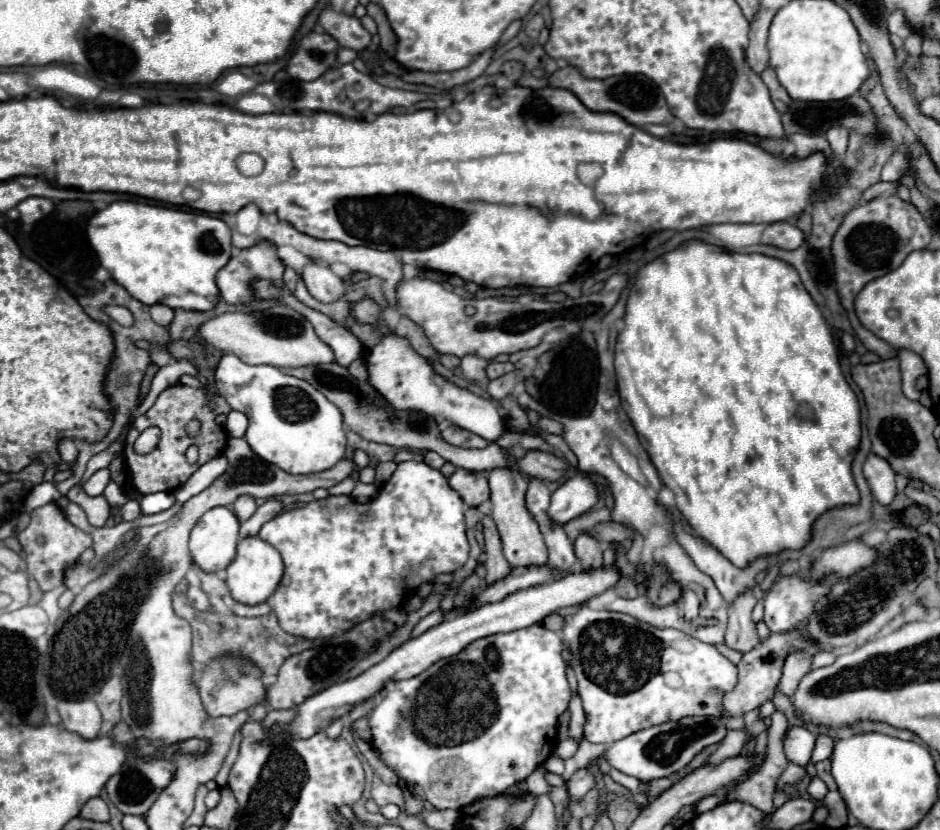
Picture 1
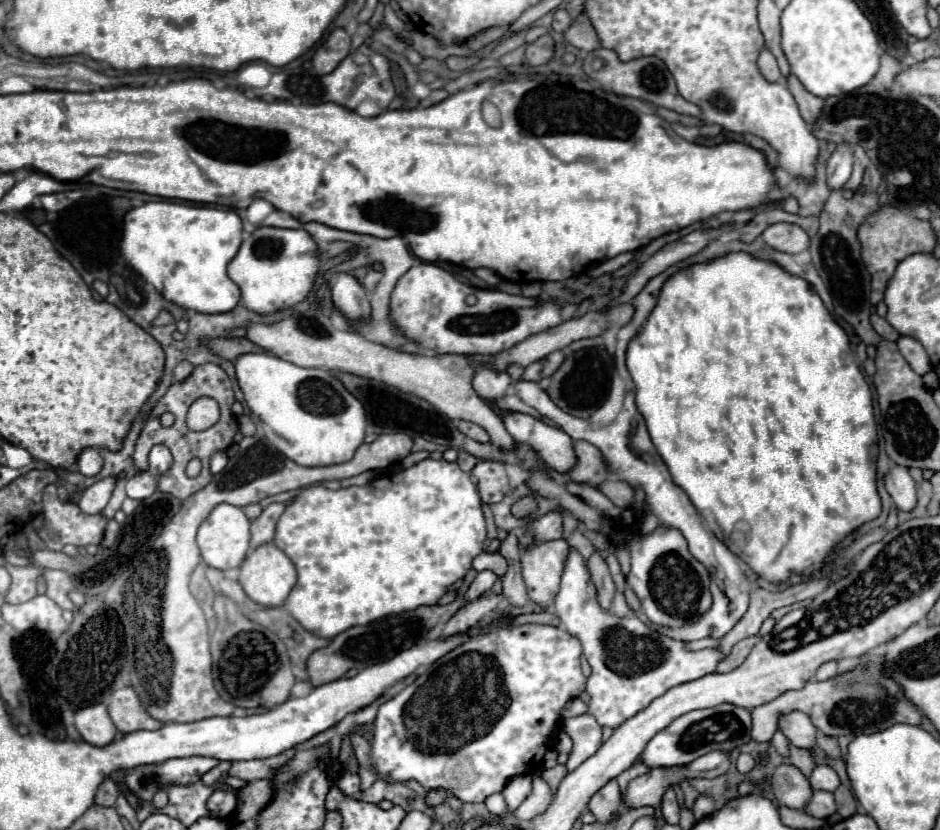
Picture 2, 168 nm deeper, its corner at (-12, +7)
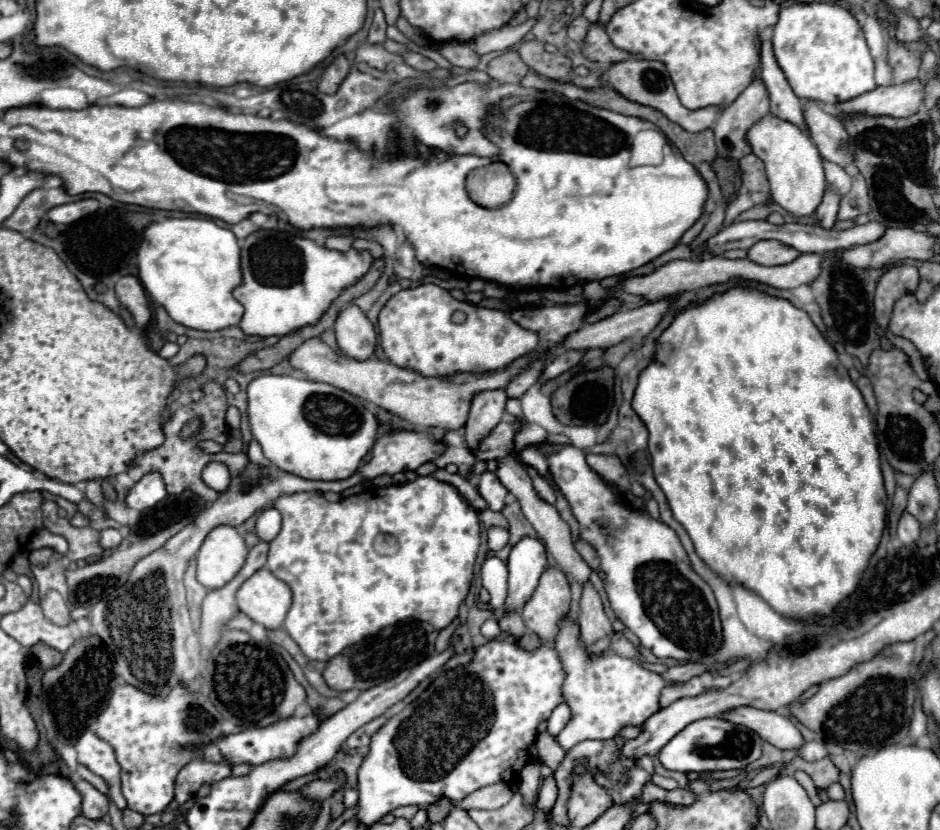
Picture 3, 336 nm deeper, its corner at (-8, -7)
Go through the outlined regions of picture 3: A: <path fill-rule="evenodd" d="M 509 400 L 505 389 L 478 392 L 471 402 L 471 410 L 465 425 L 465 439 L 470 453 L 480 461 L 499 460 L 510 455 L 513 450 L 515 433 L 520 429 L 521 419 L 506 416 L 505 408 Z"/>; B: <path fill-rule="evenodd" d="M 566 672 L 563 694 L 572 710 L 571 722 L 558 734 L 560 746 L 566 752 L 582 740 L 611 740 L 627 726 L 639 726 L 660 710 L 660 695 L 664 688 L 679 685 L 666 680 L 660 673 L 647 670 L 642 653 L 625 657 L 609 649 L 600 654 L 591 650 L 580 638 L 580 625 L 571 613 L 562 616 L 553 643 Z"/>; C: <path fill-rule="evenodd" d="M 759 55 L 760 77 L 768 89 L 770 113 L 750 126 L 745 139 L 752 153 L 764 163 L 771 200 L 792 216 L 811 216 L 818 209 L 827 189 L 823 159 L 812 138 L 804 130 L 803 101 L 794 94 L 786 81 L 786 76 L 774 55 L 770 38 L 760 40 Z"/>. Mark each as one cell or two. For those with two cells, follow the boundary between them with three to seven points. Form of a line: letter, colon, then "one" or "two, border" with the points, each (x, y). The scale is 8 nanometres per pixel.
A: two, border (505, 415), (488, 433), (471, 449)
B: one
C: two, border (770, 113), (795, 123), (803, 130)

